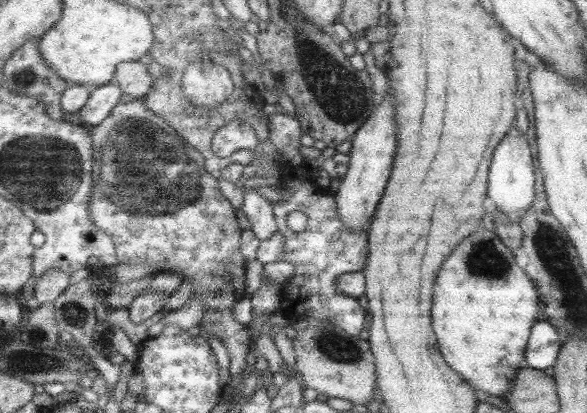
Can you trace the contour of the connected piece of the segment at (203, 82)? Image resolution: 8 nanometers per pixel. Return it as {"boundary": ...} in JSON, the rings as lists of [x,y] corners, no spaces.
{"boundary":[[[202,58],[189,62],[183,72],[183,91],[197,107],[213,107],[223,103],[235,89],[231,72],[222,65],[203,66]]]}

